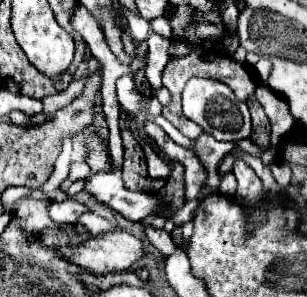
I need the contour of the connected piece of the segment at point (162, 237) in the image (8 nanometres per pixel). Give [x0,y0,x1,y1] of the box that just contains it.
[147,225,177,255]

